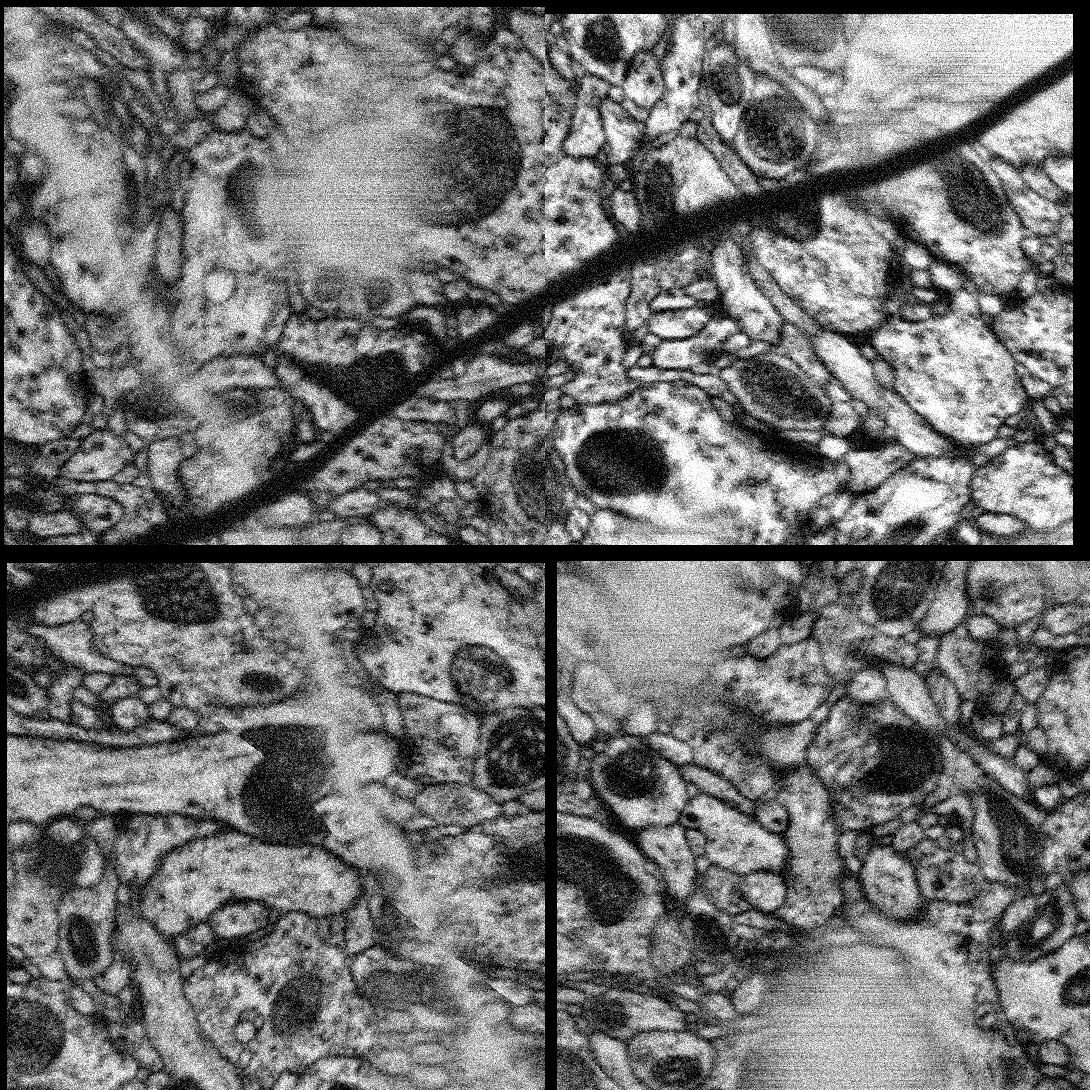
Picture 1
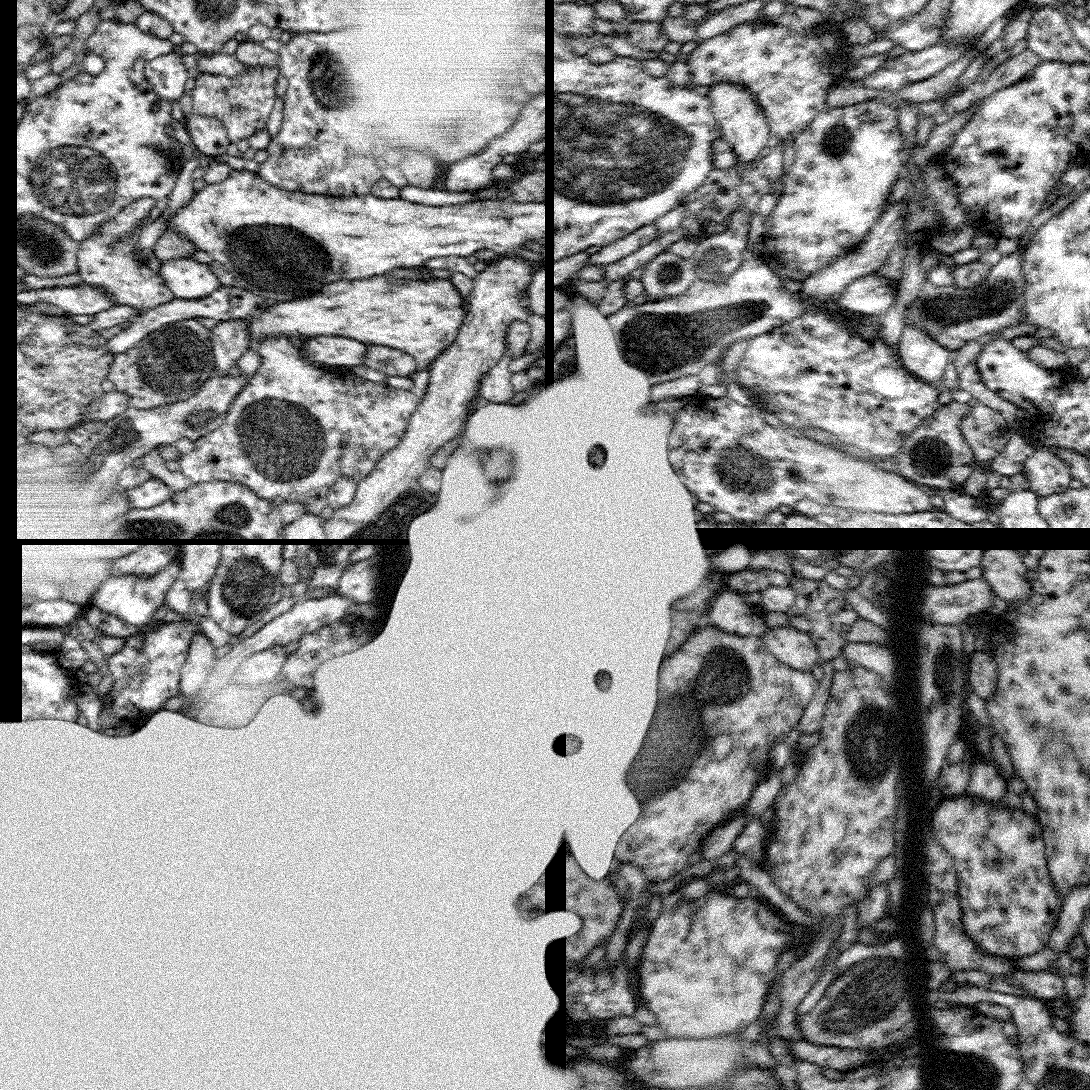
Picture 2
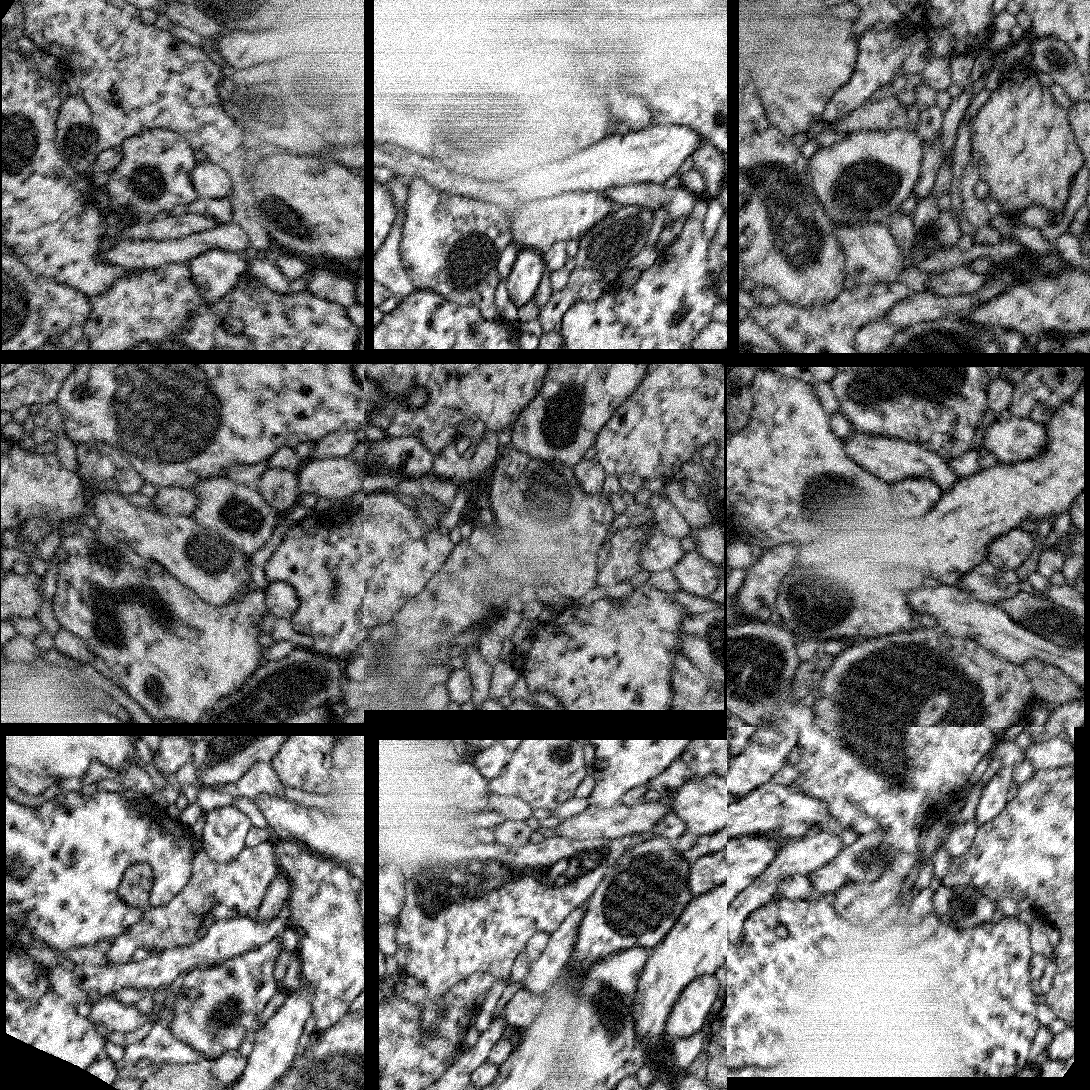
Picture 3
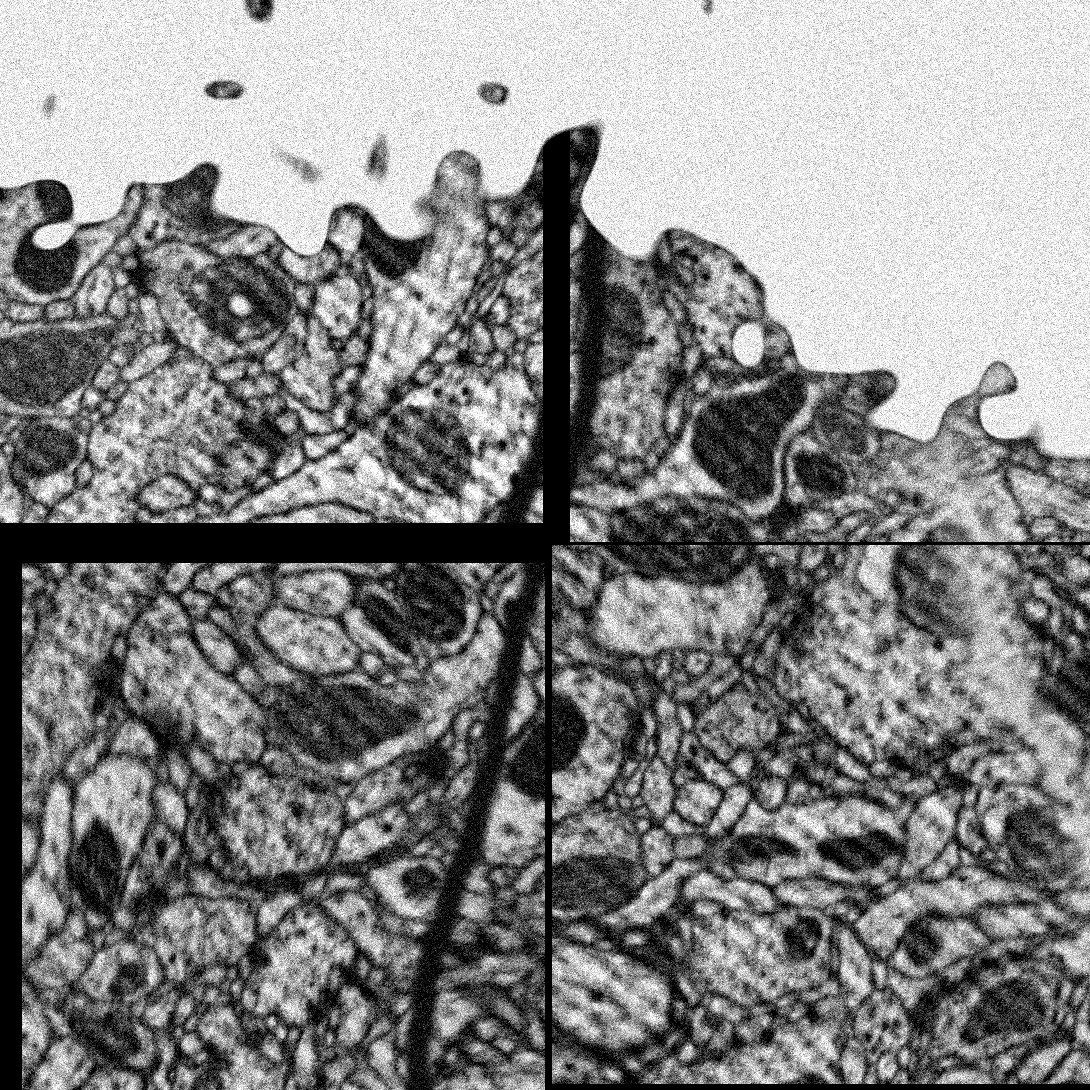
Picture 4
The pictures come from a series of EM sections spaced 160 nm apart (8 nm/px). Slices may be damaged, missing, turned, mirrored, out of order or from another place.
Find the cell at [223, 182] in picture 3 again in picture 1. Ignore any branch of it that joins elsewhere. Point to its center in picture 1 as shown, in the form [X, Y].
[645, 83]

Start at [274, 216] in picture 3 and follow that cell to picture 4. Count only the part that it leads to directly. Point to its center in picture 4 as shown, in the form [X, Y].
[859, 842]

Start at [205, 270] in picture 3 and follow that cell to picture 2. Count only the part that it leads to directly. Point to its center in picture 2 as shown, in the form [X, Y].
[1005, 574]

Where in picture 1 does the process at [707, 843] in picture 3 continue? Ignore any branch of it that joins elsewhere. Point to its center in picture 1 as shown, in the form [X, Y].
[401, 811]

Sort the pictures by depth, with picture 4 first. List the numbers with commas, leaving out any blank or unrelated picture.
4, 2, 1, 3

